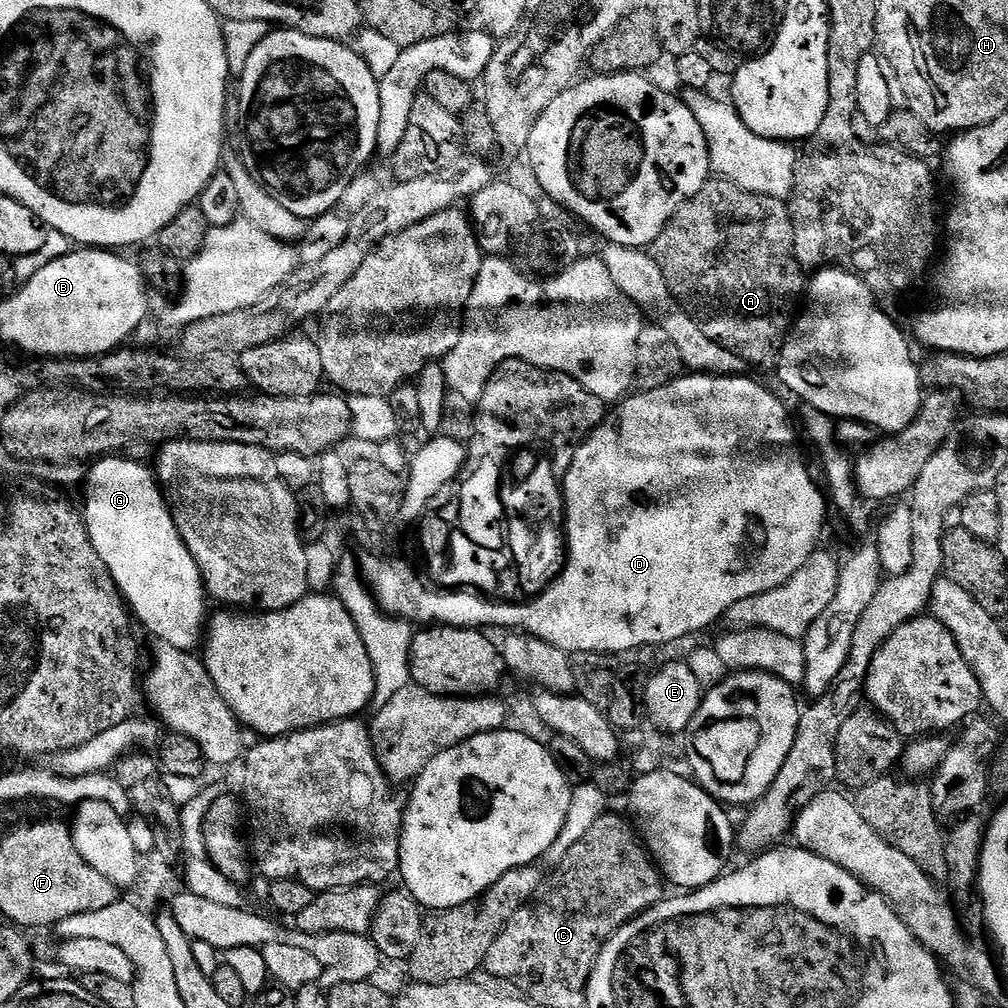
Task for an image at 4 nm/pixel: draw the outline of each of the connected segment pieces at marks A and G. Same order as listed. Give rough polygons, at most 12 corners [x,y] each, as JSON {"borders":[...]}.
{"borders":[[[723,178],[650,255],[702,334],[777,363],[806,292],[788,204]],[[153,469],[86,472],[90,542],[131,615],[191,653],[206,589]]]}

